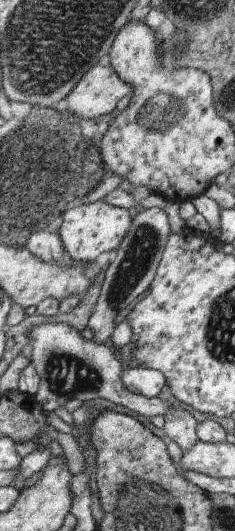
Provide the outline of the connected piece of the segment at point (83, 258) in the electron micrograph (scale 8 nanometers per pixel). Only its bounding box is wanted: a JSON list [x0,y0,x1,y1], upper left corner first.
[58,200,132,263]

